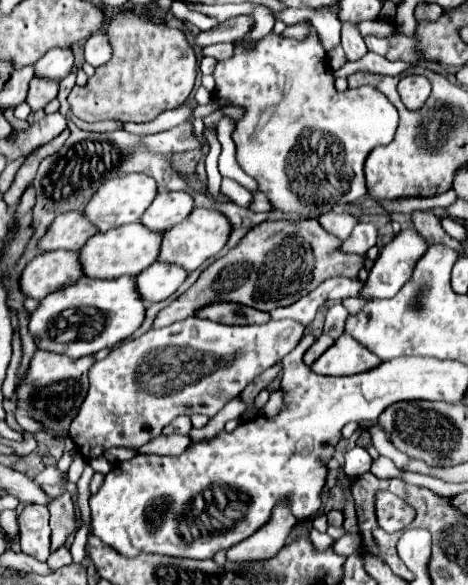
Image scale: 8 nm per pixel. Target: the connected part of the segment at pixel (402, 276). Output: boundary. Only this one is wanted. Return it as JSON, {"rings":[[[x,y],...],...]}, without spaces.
{"rings":[[[416,229],[400,231],[388,245],[384,245],[382,253],[374,261],[374,267],[366,279],[364,293],[360,293],[360,297],[392,297],[412,277],[412,271],[426,249],[428,243],[420,233],[416,233]]]}

